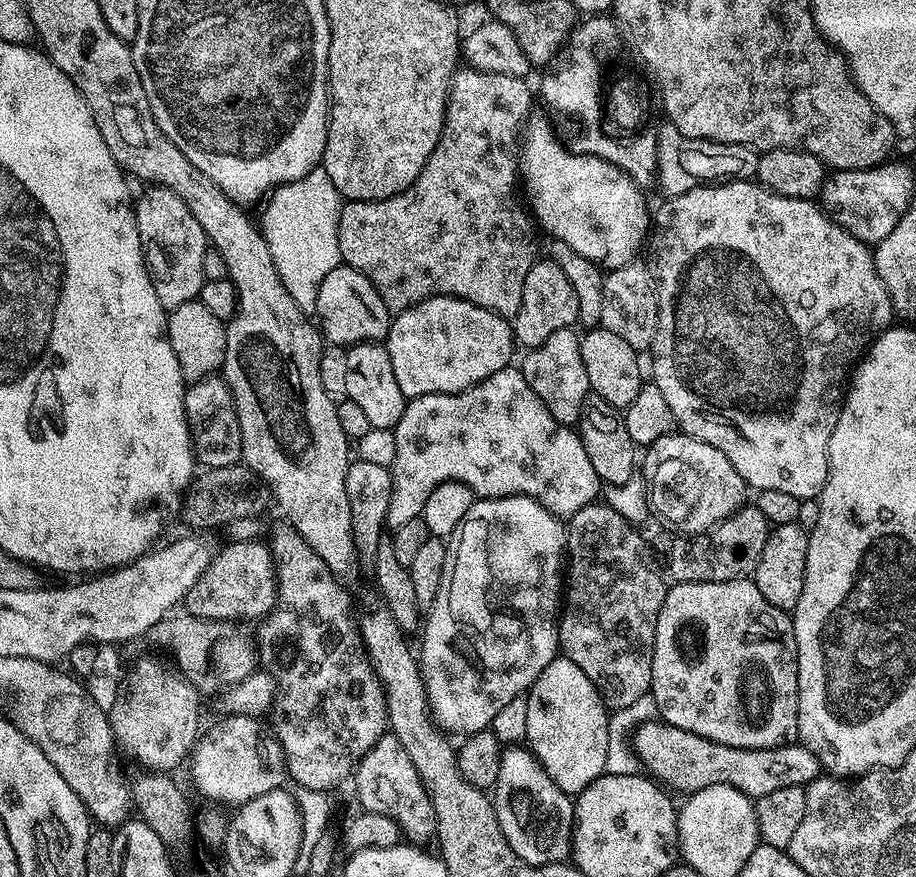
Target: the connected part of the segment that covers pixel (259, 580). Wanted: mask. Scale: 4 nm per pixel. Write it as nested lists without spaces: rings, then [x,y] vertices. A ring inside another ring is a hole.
[[[260,540],[228,542],[225,548],[215,553],[212,561],[194,586],[183,598],[183,607],[203,620],[259,621],[276,605],[276,567],[267,543]]]

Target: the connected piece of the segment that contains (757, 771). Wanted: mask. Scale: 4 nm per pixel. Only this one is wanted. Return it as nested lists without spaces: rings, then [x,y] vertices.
[[[653,718],[637,725],[630,736],[630,747],[642,765],[643,771],[673,793],[691,794],[704,790],[708,786],[729,784],[734,790],[748,797],[759,798],[771,794],[773,790],[782,790],[782,786],[807,786],[822,772],[820,763],[816,761],[814,754],[810,754],[810,750],[806,750],[796,742],[783,744],[780,748],[731,748],[722,746],[718,742],[710,742],[710,738],[690,734],[678,726],[670,726],[659,718]]]

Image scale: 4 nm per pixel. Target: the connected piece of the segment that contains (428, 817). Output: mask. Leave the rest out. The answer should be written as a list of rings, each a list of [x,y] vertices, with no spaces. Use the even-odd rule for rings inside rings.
[[[385,734],[378,738],[378,742],[356,765],[355,780],[356,796],[363,811],[386,814],[386,818],[394,821],[413,845],[424,846],[427,840],[433,839],[436,827],[434,806],[418,778],[418,770],[414,770],[414,762],[410,762],[410,754],[402,750],[402,742],[398,742],[396,736]]]

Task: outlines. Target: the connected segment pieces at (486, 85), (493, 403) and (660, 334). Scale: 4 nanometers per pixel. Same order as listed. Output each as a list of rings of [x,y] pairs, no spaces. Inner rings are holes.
[[[467,66],[461,67],[453,75],[452,86],[448,89],[448,109],[444,112],[442,134],[438,138],[438,146],[434,146],[434,154],[422,166],[422,174],[414,178],[414,182],[404,192],[394,194],[385,200],[349,200],[341,203],[340,221],[338,222],[338,246],[341,261],[347,267],[358,270],[378,290],[389,313],[405,312],[418,302],[429,300],[435,296],[456,296],[460,300],[470,302],[474,306],[482,306],[499,316],[511,318],[518,314],[518,306],[522,306],[522,286],[526,283],[526,274],[530,274],[530,266],[536,263],[536,236],[532,233],[533,221],[526,211],[525,205],[516,201],[518,192],[518,148],[516,152],[516,135],[532,108],[532,92],[528,89],[527,79],[506,74],[490,74],[479,72]]]
[[[516,366],[498,370],[464,392],[435,392],[411,397],[405,403],[404,413],[394,431],[398,454],[394,454],[390,469],[392,493],[386,521],[389,529],[410,522],[410,518],[423,516],[426,498],[430,498],[434,486],[442,486],[442,482],[451,480],[470,486],[476,498],[493,500],[503,496],[529,496],[550,510],[550,514],[561,518],[573,516],[601,495],[602,481],[594,466],[590,466],[579,431],[558,423],[554,414],[546,410],[542,398],[530,390],[530,382],[526,382]]]
[[[752,180],[717,182],[680,196],[668,196],[665,201],[657,212],[655,209],[654,227],[650,232],[651,263],[658,277],[658,326],[650,349],[651,383],[656,384],[666,397],[676,419],[676,428],[683,435],[714,446],[714,450],[722,450],[749,489],[782,490],[801,501],[817,499],[828,477],[830,434],[834,434],[834,426],[838,426],[850,369],[894,320],[888,291],[882,278],[878,278],[873,249],[835,224],[819,203],[780,196]]]

